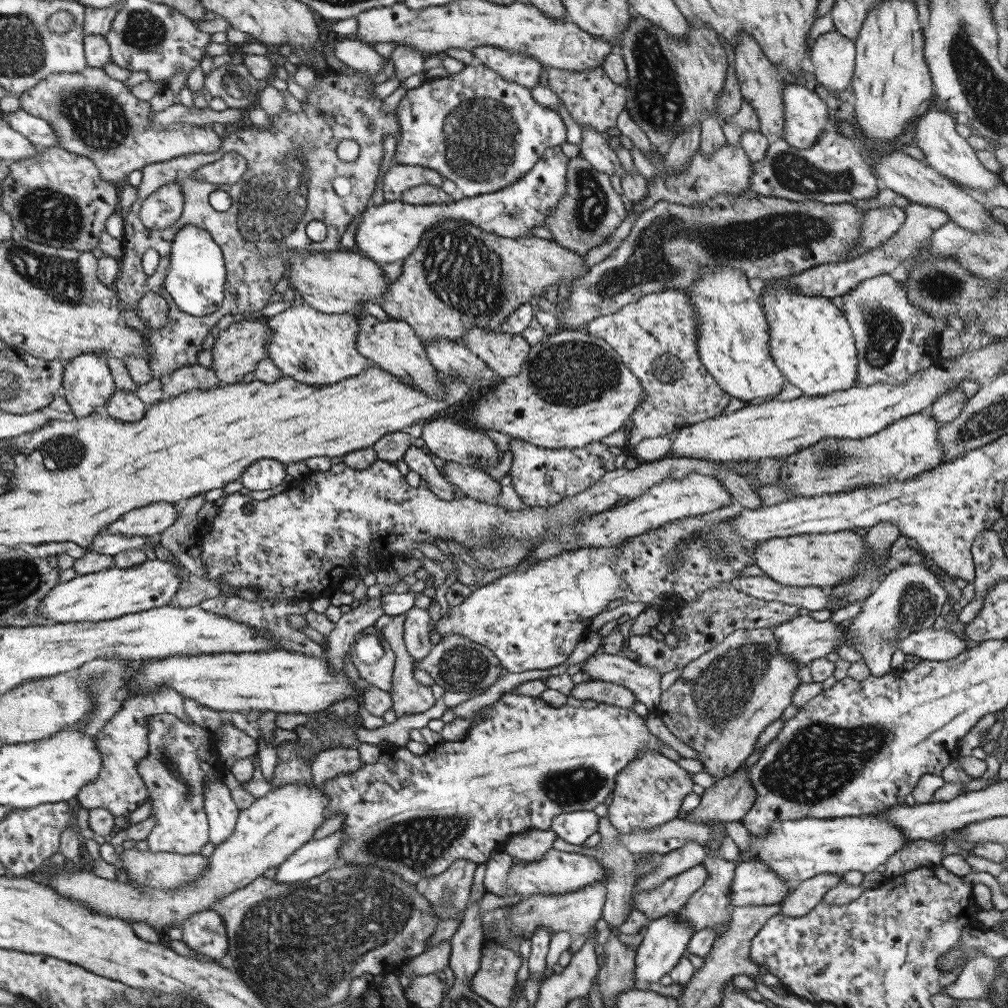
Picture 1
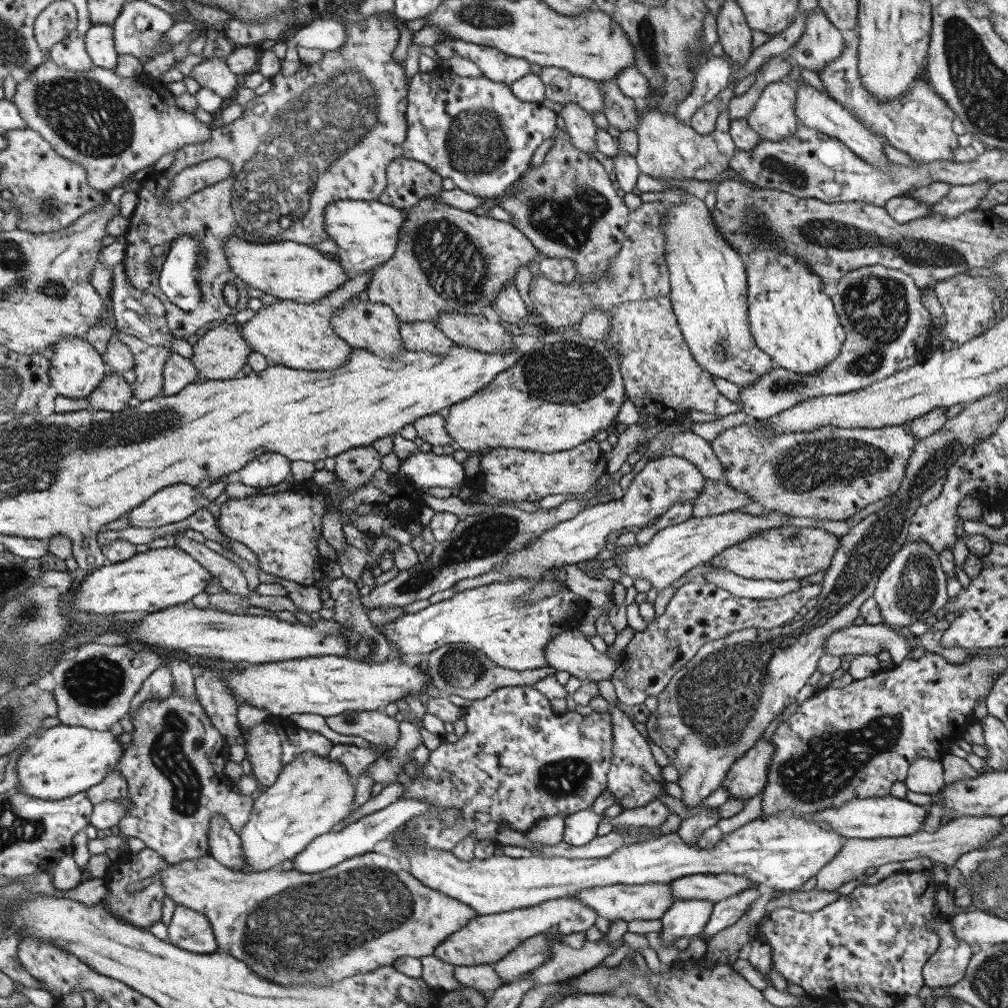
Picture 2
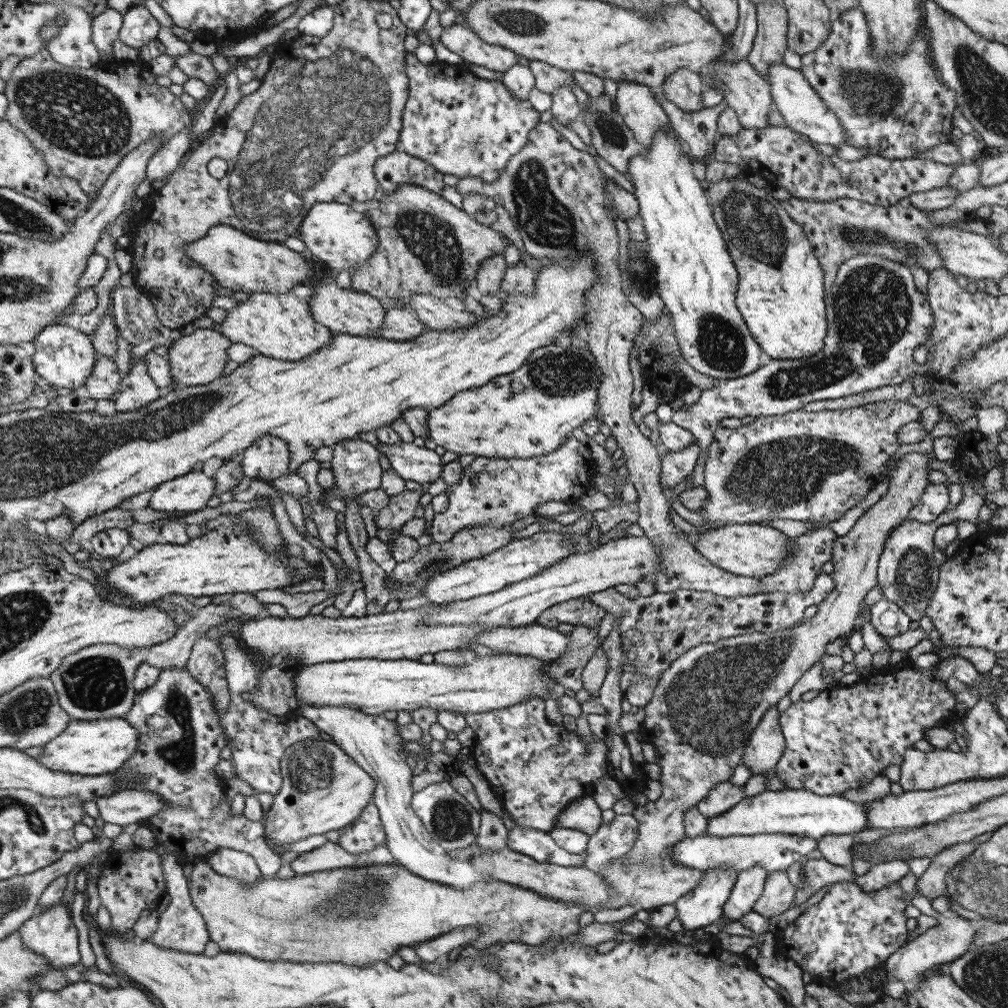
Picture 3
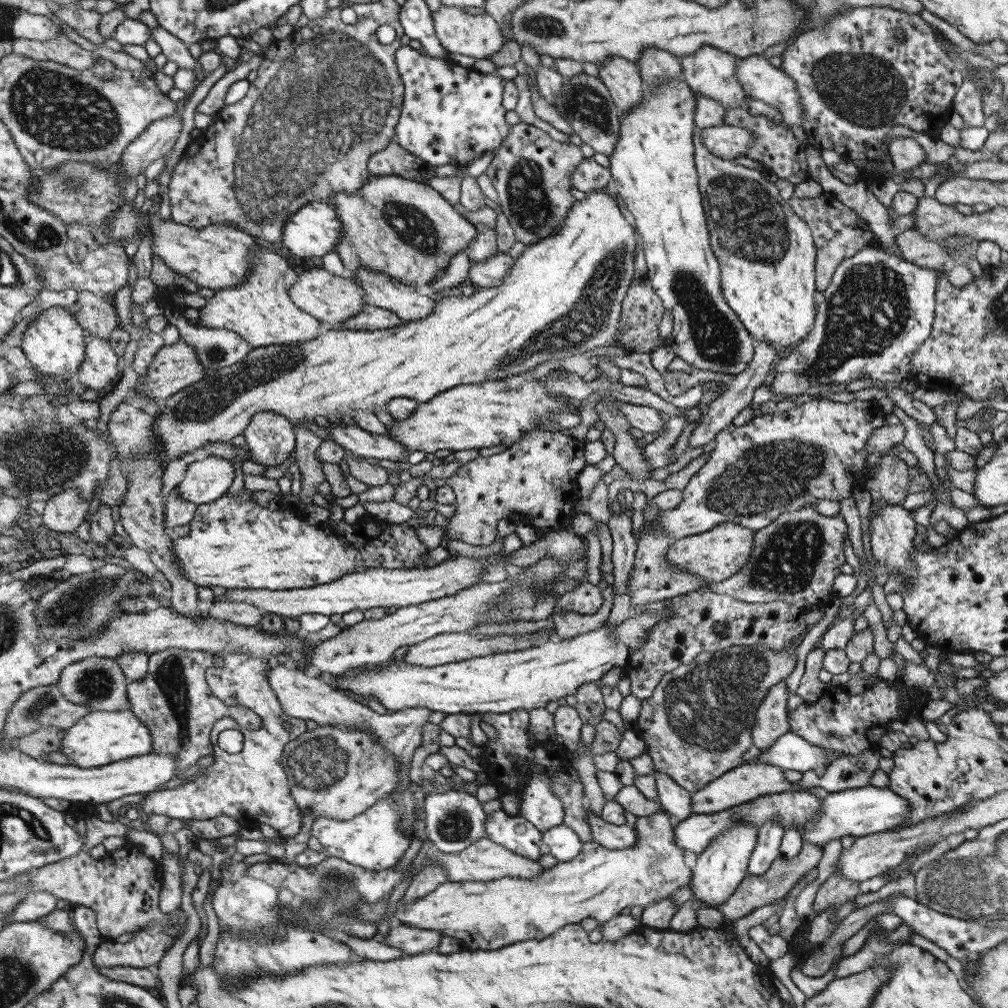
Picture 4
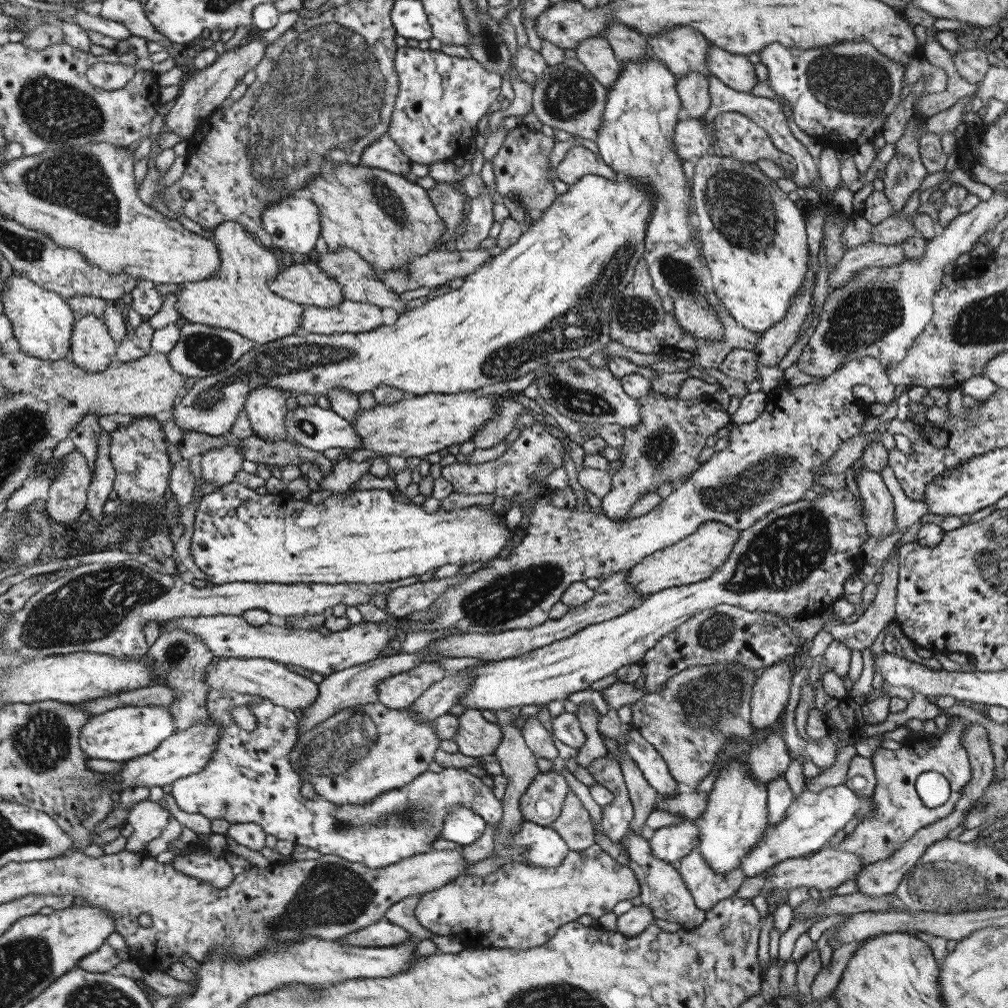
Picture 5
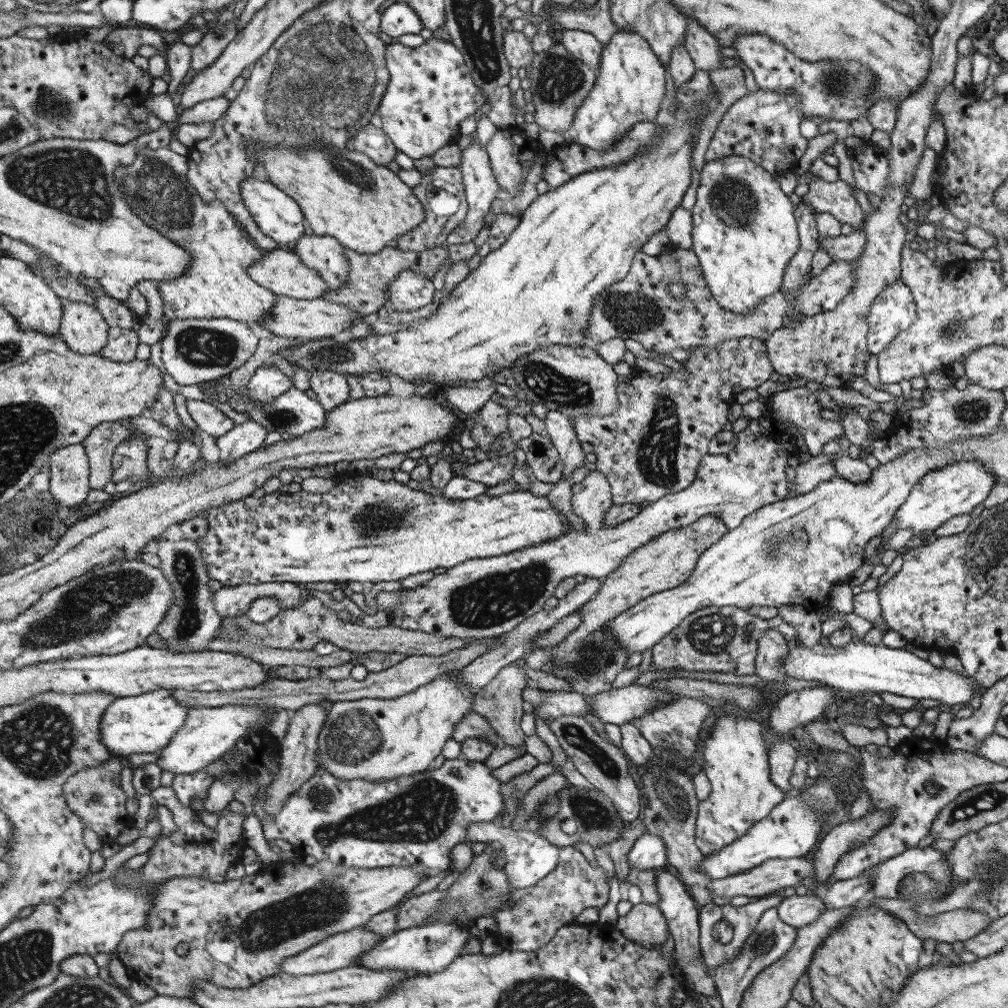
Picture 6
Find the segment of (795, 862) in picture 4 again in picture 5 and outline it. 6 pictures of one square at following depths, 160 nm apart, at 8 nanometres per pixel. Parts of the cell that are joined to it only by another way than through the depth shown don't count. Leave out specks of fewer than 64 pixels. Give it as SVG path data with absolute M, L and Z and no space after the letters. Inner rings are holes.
M693 847L676 863L685 888L690 892L694 905L706 911L716 902L734 896L747 876L739 868L719 874L703 860L698 847Z

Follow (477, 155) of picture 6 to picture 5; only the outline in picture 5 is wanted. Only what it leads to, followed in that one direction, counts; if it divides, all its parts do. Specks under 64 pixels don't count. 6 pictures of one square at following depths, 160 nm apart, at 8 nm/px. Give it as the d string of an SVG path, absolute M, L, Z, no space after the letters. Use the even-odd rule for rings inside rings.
M483 185L481 193L470 198L469 214L465 220L465 230L455 240L455 249L459 251L474 250L479 248L482 240L488 238L488 232L494 222L492 218L491 195L487 186Z

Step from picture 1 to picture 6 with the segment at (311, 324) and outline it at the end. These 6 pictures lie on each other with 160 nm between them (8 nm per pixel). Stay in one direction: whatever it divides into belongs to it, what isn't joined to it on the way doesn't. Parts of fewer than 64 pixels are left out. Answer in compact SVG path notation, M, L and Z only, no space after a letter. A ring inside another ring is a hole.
M140 148L134 161L129 166L121 165L116 170L118 182L126 184L123 193L123 201L130 204L131 211L139 216L143 223L151 226L151 229L159 231L159 235L171 239L171 243L183 247L191 255L189 268L179 278L173 280L157 281L162 309L166 319L188 319L188 318L230 318L242 323L260 322L270 312L274 303L275 295L269 290L257 285L247 277L247 268L251 268L254 262L261 260L263 251L259 250L243 233L235 220L227 214L221 202L209 202L203 204L199 193L188 183L186 172L188 166L187 156L181 156L168 149L163 148Z

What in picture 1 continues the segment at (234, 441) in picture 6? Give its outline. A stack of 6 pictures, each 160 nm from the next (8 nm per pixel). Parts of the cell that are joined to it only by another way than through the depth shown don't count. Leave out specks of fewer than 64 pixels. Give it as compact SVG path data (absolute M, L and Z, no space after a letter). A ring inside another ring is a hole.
M152 502L143 508L125 513L117 522L110 524L109 532L116 535L156 538L178 517L174 504Z

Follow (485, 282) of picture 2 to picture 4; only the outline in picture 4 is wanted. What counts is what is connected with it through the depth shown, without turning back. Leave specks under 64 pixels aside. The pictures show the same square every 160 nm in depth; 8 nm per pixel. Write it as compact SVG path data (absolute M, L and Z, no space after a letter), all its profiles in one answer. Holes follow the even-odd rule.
M398 176L367 177L353 194L337 191L330 196L330 200L333 201L335 215L343 227L335 252L343 267L351 272L351 277L357 268L363 266L371 272L381 272L397 278L407 286L430 284L443 275L450 258L465 250L477 236L476 226L459 215L433 188Z

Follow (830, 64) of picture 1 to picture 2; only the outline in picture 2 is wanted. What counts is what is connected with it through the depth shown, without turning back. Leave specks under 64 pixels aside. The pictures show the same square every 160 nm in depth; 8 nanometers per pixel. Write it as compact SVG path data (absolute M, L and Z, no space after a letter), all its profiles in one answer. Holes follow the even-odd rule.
M813 11L806 16L800 37L785 54L793 64L818 73L842 51L845 37L822 12Z

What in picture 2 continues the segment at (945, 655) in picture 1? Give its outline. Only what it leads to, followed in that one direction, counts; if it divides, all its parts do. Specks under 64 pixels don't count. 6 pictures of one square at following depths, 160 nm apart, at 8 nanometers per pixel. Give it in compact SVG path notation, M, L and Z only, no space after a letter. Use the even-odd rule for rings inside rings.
M879 624L851 625L836 630L824 644L824 654L831 656L875 655L880 648L890 654L892 666L896 666L909 656L911 647L907 646L909 634L901 630Z

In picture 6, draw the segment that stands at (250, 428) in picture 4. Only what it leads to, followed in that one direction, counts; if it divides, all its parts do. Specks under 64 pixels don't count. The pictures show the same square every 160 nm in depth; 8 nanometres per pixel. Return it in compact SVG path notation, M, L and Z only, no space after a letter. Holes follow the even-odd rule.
M274 364L258 366L246 384L248 397L255 403L268 403L292 386L290 379Z

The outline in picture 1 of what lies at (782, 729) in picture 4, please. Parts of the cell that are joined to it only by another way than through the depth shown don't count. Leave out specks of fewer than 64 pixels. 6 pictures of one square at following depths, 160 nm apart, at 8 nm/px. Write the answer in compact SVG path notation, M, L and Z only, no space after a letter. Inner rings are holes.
M743 766L716 780L700 795L700 803L691 812L686 812L688 815L678 816L679 820L689 824L740 821L755 800L755 789L747 770Z

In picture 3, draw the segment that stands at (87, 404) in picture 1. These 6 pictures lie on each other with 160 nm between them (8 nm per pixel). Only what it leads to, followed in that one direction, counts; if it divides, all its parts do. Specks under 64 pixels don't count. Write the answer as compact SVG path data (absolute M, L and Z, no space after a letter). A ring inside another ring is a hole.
M55 323L43 329L33 344L35 351L32 358L35 361L36 372L56 387L58 392L67 392L85 385L94 373L99 353L91 336L73 326Z

